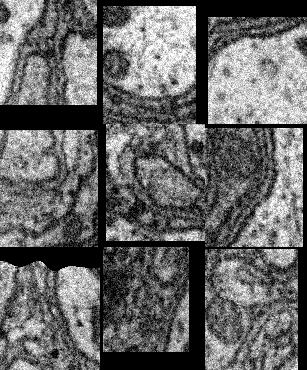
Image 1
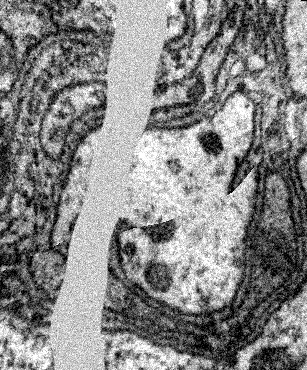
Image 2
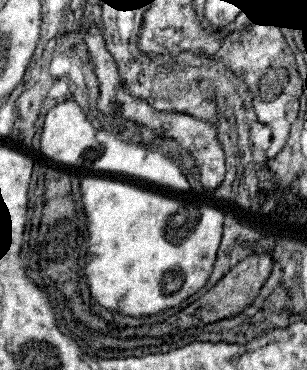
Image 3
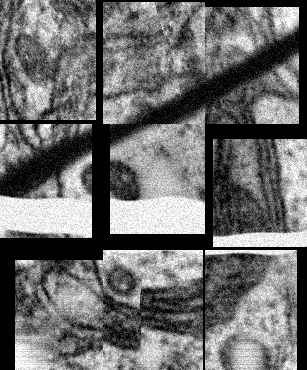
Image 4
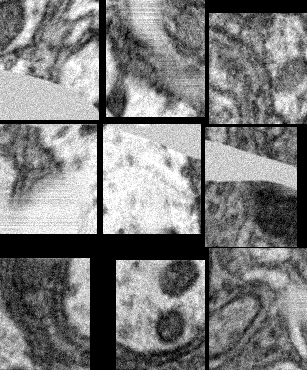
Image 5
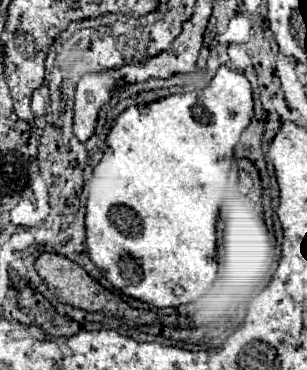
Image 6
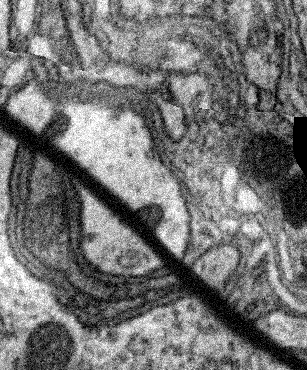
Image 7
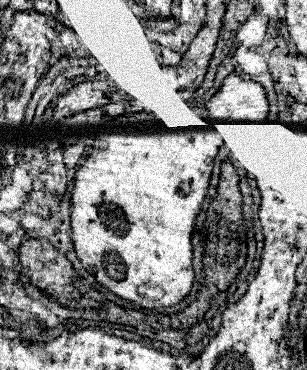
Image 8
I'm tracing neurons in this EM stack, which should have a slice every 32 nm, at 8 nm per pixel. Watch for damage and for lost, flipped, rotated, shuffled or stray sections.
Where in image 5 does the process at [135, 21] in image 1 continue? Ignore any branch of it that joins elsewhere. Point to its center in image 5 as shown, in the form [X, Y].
[139, 225]

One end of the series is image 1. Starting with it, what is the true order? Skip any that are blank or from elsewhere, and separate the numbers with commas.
1, 2, 3, 4, 5, 6, 7, 8

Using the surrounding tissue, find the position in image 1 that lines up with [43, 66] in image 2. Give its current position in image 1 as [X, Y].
[266, 334]

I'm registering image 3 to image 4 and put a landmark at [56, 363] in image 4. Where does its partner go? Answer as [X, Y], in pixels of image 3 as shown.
[258, 349]

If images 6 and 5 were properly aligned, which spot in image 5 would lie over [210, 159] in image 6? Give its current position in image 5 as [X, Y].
[87, 161]

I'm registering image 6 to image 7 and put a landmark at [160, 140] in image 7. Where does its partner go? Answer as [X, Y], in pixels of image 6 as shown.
[98, 137]

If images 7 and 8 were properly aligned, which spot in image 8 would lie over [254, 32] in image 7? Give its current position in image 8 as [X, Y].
[20, 78]

